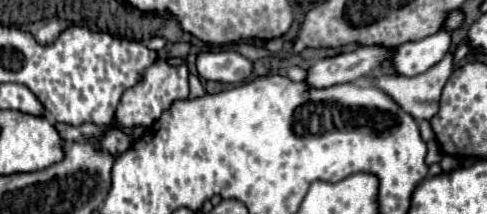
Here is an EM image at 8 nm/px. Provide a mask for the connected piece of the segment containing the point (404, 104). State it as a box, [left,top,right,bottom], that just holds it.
[368,52,454,120]

